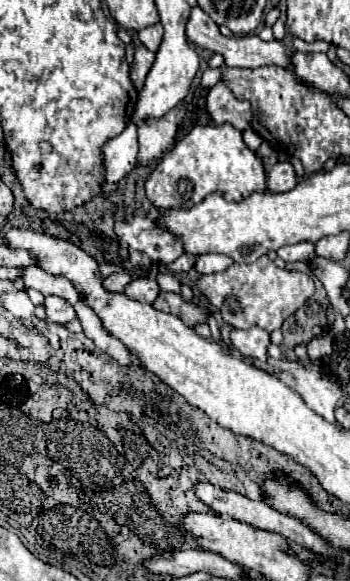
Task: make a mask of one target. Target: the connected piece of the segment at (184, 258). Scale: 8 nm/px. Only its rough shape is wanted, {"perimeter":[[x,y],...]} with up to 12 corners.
{"perimeter":[[182,254],[171,264],[160,264],[171,273],[187,272],[193,268],[197,257]]}

